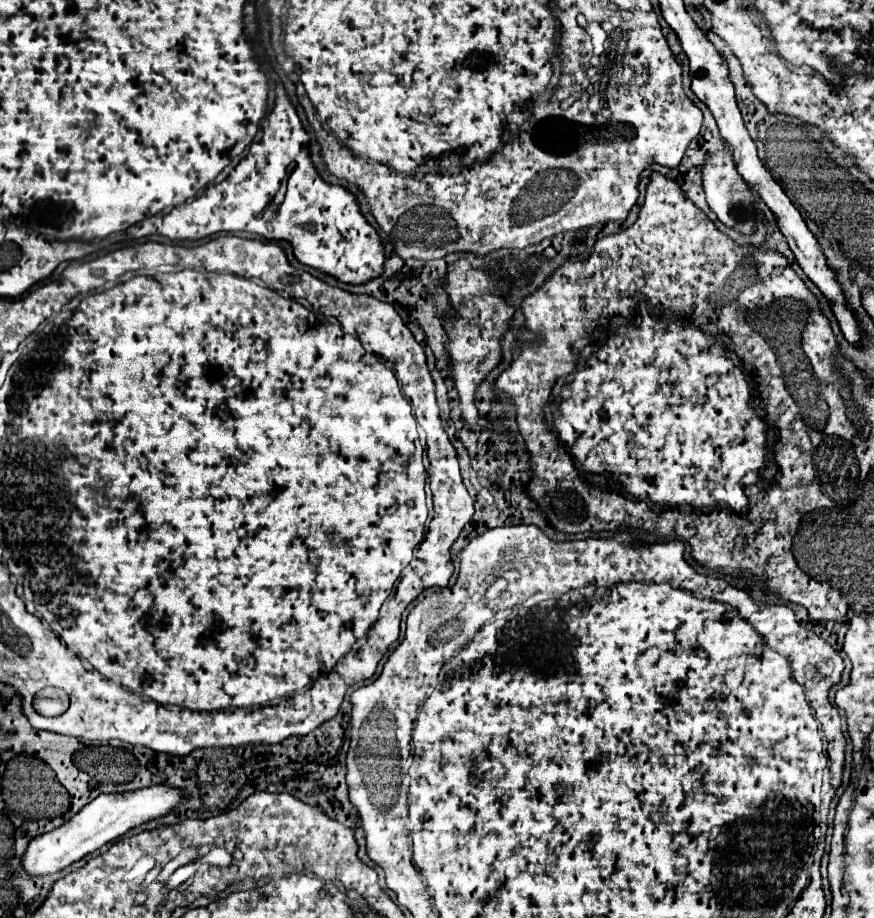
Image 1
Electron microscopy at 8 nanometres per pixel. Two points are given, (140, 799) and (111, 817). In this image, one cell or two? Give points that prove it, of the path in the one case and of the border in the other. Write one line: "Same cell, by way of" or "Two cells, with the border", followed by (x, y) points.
Same cell, by way of (125, 806)

